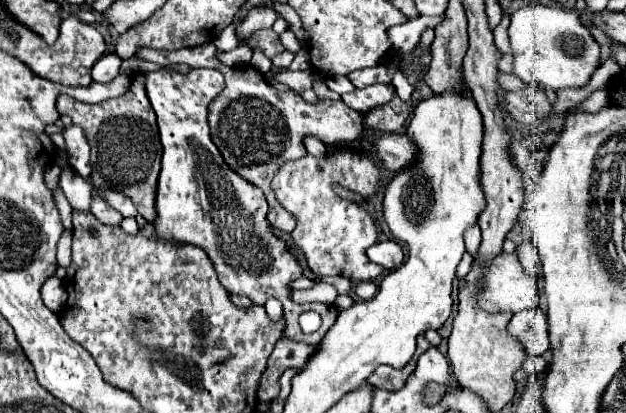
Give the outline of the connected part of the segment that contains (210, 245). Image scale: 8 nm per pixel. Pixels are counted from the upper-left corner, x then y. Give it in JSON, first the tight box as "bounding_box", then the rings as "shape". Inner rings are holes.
{"bounding_box":[144,69,336,343],"shape":[[[158,69],[144,77],[146,95],[156,111],[162,141],[162,171],[156,195],[158,217],[154,221],[156,235],[166,241],[202,247],[212,259],[218,279],[228,293],[246,295],[258,305],[276,297],[284,305],[284,337],[304,343],[320,343],[336,321],[336,307],[324,303],[298,305],[290,301],[288,283],[302,275],[302,265],[296,255],[288,251],[286,243],[274,235],[272,227],[268,227],[268,221],[264,219],[268,211],[264,193],[258,187],[244,183],[234,171],[228,171],[224,159],[220,159],[220,151],[216,151],[210,139],[206,123],[208,103],[224,89],[222,73],[218,69],[190,69],[188,73]],[[302,311],[316,311],[322,317],[318,331],[310,335],[302,333],[298,325]]]}

